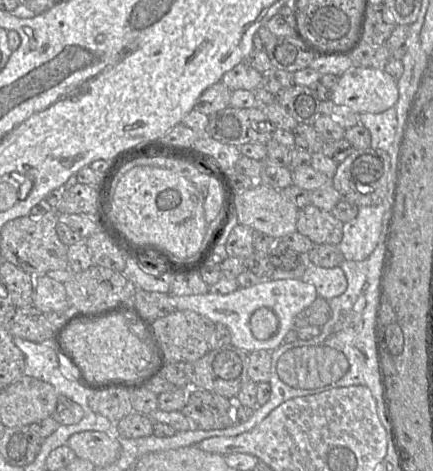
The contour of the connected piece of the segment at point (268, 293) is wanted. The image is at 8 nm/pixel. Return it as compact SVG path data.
M266 279L251 287L239 287L229 294L207 292L197 295L173 296L175 310L194 311L214 323L226 325L231 333L231 344L251 353L258 350L274 351L284 343L284 337L295 328L297 315L316 299L316 288L302 279Z

